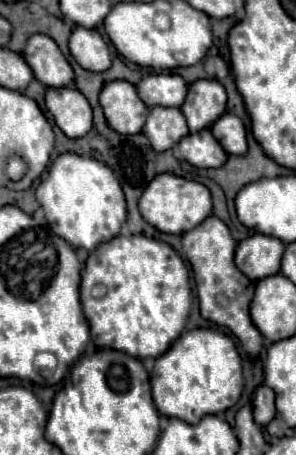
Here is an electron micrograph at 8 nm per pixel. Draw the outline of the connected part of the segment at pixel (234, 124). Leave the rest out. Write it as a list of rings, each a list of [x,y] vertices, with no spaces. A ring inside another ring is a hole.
[[[225,113],[225,117],[219,117],[211,129],[213,129],[213,135],[217,137],[217,141],[221,141],[223,149],[229,155],[245,155],[247,153],[245,127],[237,115]]]

